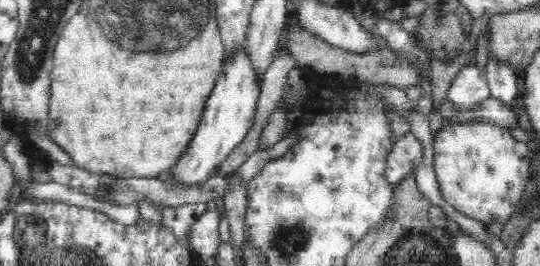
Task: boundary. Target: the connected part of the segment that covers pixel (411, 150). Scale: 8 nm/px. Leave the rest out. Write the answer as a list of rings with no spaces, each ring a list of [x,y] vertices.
[[[410,132],[394,140],[391,152],[387,156],[385,179],[389,184],[405,180],[407,174],[421,164],[423,146]]]

